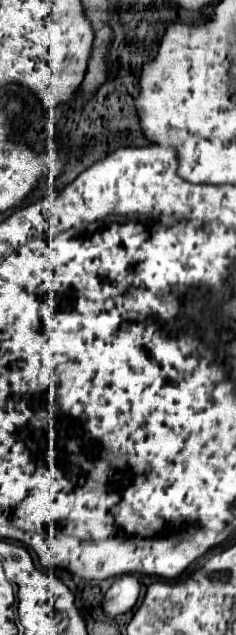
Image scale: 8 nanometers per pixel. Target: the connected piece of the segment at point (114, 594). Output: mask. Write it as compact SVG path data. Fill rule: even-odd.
M125 574L117 578L103 598L103 604L101 604L103 612L109 616L121 616L129 612L137 604L139 592L141 592L139 580L133 574Z

